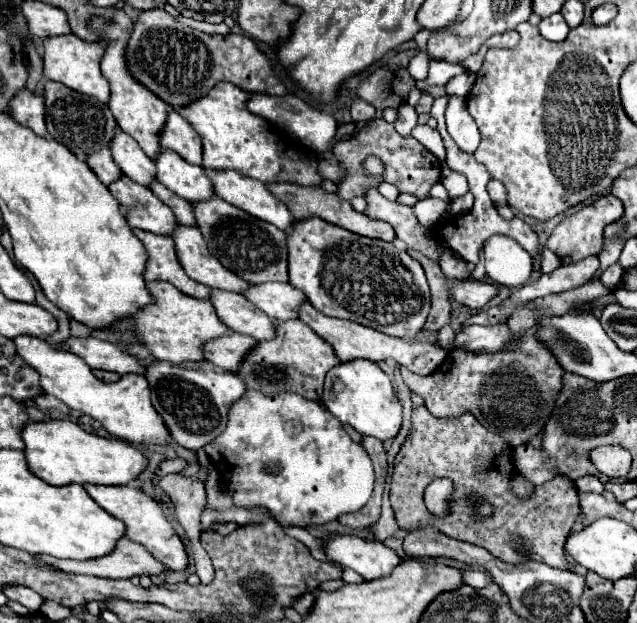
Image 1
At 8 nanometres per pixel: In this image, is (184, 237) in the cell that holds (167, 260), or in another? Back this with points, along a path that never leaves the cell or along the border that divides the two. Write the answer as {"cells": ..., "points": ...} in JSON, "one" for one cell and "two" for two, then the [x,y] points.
{"cells":"two","points":[[172,237],[182,268],[184,268],[192,280],[205,284],[211,289]]}

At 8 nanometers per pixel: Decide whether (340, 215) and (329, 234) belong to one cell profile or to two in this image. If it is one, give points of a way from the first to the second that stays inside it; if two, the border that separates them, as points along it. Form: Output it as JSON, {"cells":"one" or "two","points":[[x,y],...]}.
{"cells":"two","points":[[297,221],[313,218],[322,219],[325,220],[325,223],[334,224],[334,226],[344,228],[345,231],[353,232],[353,235],[392,243]]}

